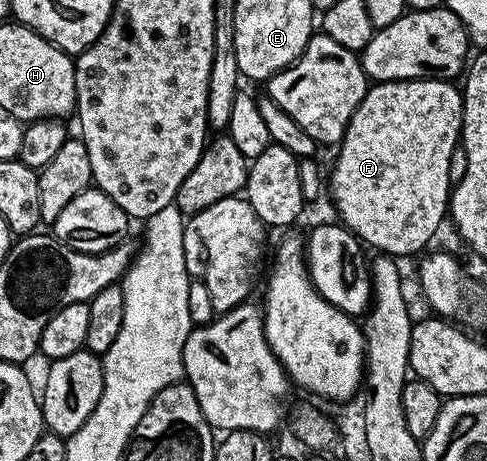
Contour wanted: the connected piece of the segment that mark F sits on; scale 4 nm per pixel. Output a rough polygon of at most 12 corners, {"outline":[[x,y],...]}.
{"outline":[[372,84],[331,169],[364,246],[422,254],[449,213],[463,94]]}

